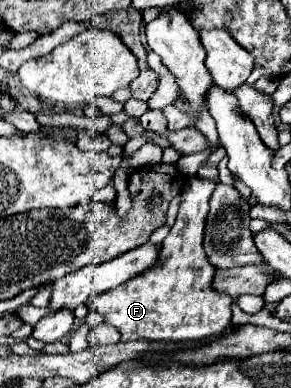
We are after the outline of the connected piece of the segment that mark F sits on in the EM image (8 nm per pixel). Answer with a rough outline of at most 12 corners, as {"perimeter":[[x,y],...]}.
{"perimeter":[[186,179],[160,261],[92,297],[122,341],[230,325],[202,247],[216,183]]}

